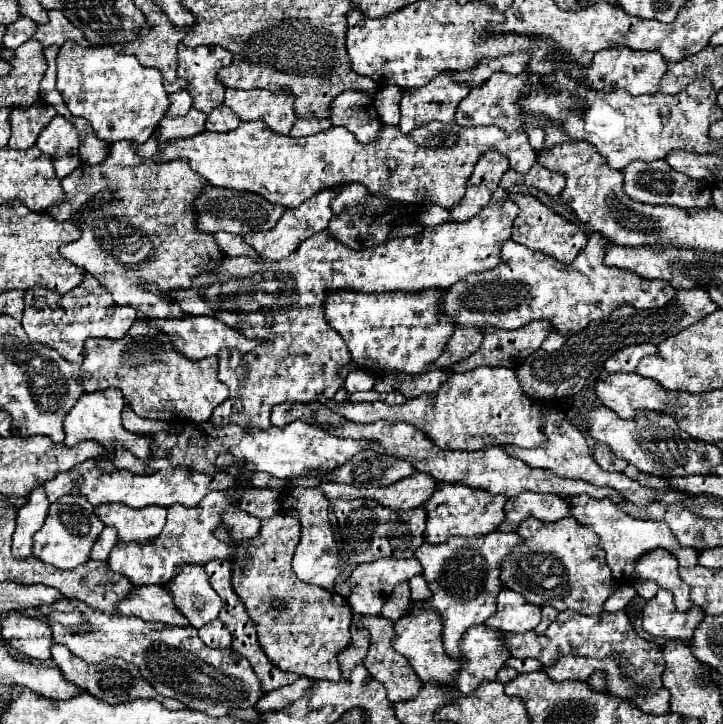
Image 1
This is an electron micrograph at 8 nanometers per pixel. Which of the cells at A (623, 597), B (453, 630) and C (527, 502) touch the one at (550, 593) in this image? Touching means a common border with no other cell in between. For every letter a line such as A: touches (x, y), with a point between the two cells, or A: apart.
A: touches (608, 597)
B: touches (506, 555)
C: touches (540, 519)

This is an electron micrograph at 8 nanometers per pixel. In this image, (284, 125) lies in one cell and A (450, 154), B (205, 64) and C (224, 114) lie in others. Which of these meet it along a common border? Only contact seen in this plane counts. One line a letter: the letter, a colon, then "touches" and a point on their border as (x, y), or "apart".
A: touches (266, 126)
B: touches (224, 96)
C: touches (233, 111)

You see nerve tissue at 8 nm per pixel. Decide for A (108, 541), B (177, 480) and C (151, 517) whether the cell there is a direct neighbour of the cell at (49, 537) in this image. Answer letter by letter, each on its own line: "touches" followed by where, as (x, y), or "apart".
A: touches (94, 541)
B: touches (87, 499)
C: touches (98, 517)

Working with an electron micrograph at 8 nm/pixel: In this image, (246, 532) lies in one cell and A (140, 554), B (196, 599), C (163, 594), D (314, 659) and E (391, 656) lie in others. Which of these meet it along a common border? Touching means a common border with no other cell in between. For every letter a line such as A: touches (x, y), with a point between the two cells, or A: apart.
A: touches (225, 511)
B: apart
C: apart
D: touches (242, 539)
E: apart

